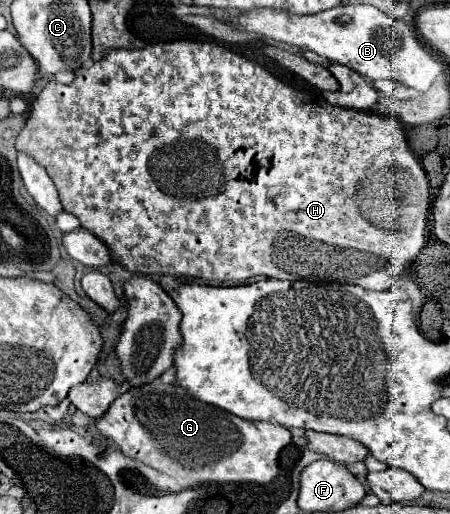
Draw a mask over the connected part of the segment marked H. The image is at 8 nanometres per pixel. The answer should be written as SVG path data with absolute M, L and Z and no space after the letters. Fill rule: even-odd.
M169 41L169 43L157 43L157 45L147 45L145 49L115 49L111 51L107 57L103 57L101 61L93 63L91 67L81 67L75 71L75 79L73 83L65 85L59 81L47 81L47 85L43 87L43 91L39 93L39 97L33 103L31 115L23 127L23 131L17 135L17 149L29 153L31 157L35 157L37 163L41 163L49 177L53 179L61 205L67 213L73 213L79 221L81 227L91 231L97 239L101 239L107 249L109 255L115 263L119 263L121 267L125 267L127 271L133 273L165 273L165 275L187 275L187 277L201 277L207 281L217 281L217 283L227 283L227 281L245 281L249 277L275 277L275 279L287 279L287 281L295 281L295 279L319 279L319 281L339 281L339 283L355 283L367 289L389 289L403 273L403 269L407 267L407 263L411 263L423 249L425 245L425 227L427 227L427 215L429 215L429 179L419 163L417 157L413 157L413 151L409 149L407 141L405 141L405 131L403 131L403 123L395 121L395 117L383 117L383 115L375 115L375 113L365 113L365 111L355 111L355 109L339 109L335 105L331 105L321 93L311 93L311 91L295 91L293 87L281 83L279 79L275 79L269 71L265 71L261 65L217 45L217 43L203 43L203 41ZM241 65L253 65L253 73L251 75L243 75L241 73ZM287 235L299 235L303 239L309 241L309 245L283 245L283 239Z

